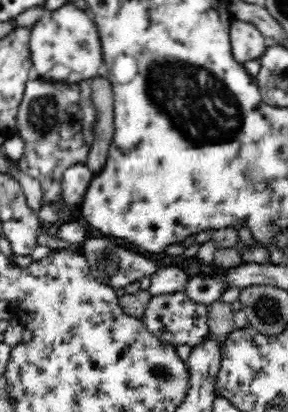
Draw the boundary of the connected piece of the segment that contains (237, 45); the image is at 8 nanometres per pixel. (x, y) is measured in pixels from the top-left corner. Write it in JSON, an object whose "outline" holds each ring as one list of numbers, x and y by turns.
{"outline":[[234,19,230,26,230,41,232,55,241,63,260,59,270,43,254,24]]}

